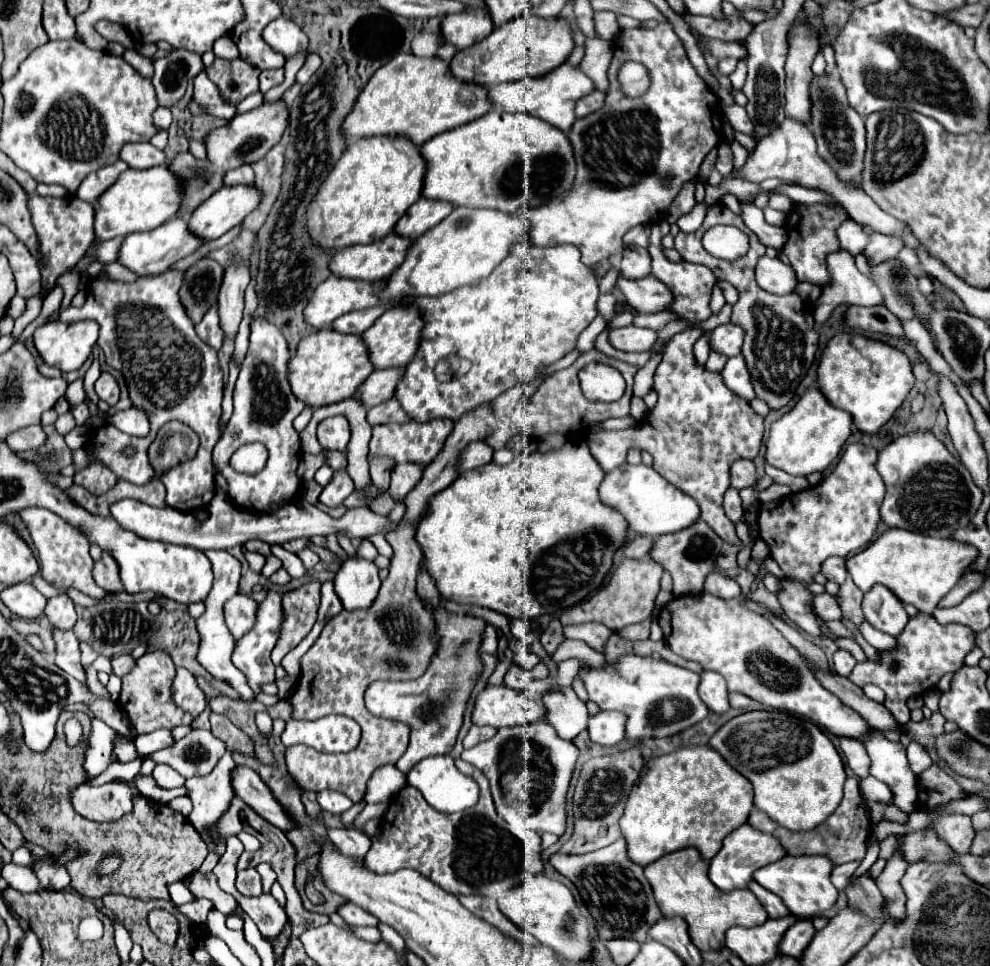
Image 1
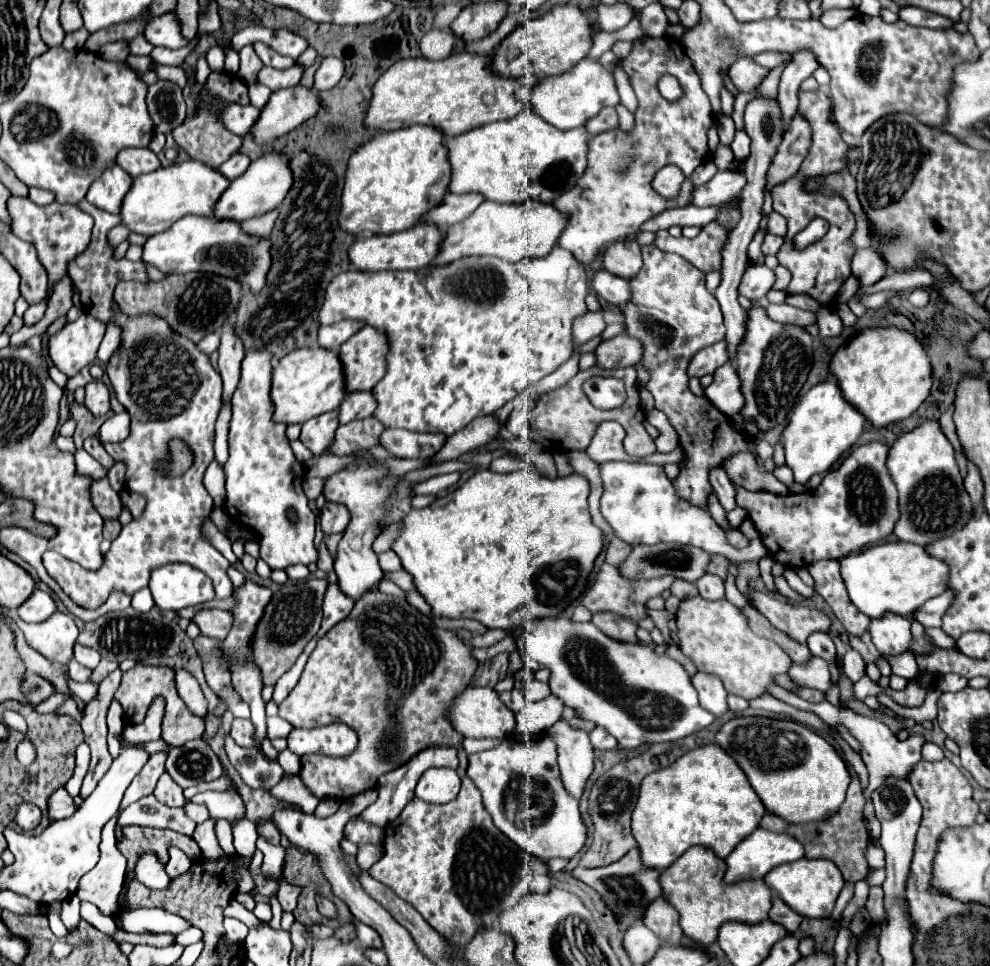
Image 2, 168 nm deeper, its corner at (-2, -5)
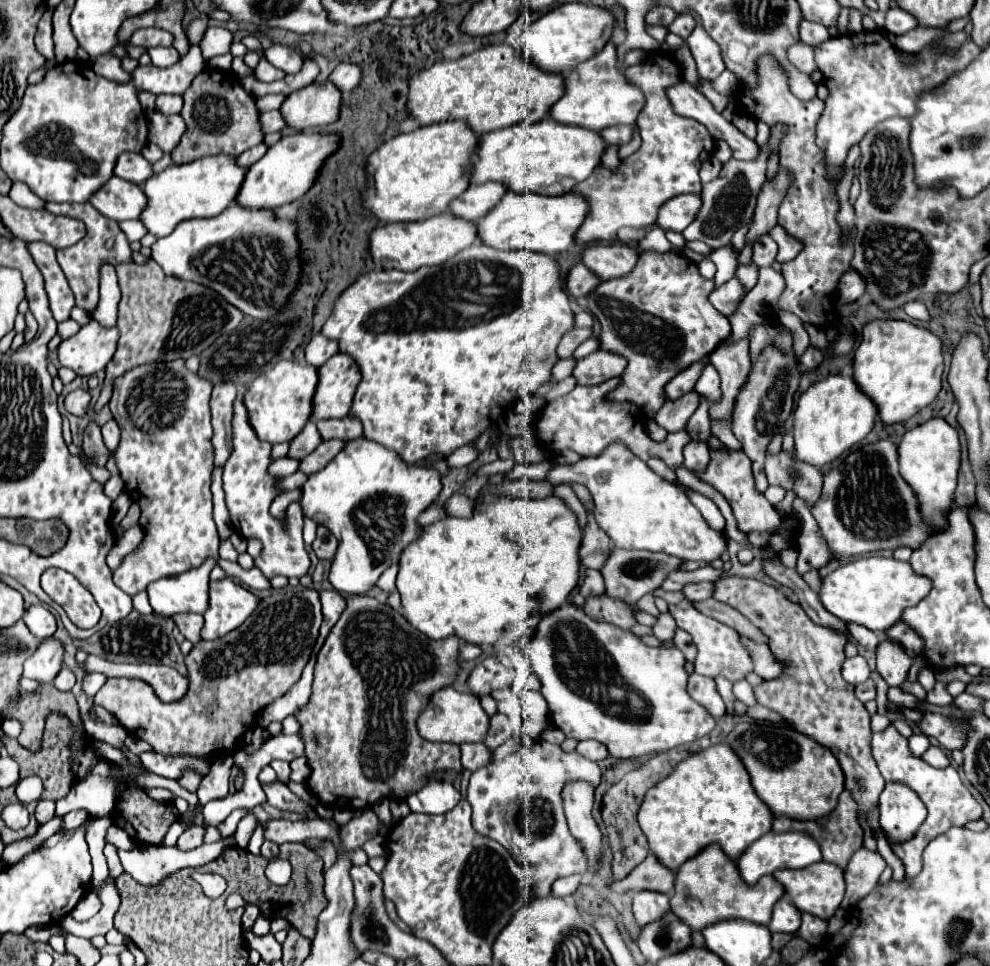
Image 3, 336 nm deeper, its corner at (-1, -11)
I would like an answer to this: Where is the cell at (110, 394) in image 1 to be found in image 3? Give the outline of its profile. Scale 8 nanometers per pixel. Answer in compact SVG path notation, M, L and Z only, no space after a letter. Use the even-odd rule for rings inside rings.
M75 390L65 396L65 410L75 416L83 416L87 406L89 406L89 392L87 390Z

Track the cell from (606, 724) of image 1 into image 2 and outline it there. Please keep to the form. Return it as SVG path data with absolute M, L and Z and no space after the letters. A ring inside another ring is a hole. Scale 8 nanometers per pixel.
M594 728L590 732L590 742L598 750L616 750L618 748L618 740L614 736L610 736L604 728Z

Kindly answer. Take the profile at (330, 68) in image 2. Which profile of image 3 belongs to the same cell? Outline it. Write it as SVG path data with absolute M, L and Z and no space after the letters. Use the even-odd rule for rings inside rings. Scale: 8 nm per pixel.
M341 62L333 70L333 74L329 76L329 80L333 84L337 84L339 90L351 92L351 90L355 90L361 84L361 76L363 76L363 72L361 72L359 64L345 64L345 62Z

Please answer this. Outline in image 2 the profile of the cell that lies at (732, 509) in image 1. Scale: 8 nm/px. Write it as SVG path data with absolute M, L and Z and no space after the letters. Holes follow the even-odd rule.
M716 468L714 472L710 472L710 482L712 482L712 488L714 488L722 508L726 512L734 510L736 508L736 488L730 482L730 478L726 476L726 472L722 468Z

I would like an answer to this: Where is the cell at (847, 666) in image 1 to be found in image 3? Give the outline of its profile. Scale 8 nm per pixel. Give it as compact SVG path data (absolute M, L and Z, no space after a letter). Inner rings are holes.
M863 656L845 658L845 662L841 664L841 674L849 684L855 686L855 684L861 684L869 678L869 666Z

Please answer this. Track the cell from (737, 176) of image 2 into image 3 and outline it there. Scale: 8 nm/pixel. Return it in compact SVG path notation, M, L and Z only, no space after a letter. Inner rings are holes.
M681 194L677 198L671 198L659 208L657 214L657 226L661 230L673 230L673 232L683 232L689 222L693 222L697 214L697 206L701 206L701 198L697 194Z

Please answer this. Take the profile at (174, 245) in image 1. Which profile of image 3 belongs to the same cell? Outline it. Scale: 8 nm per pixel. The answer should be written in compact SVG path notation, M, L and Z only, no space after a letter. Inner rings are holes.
M239 202L215 218L179 222L169 236L157 238L151 258L165 274L213 288L255 320L269 320L281 312L303 272L297 222L281 220L273 210L249 210Z

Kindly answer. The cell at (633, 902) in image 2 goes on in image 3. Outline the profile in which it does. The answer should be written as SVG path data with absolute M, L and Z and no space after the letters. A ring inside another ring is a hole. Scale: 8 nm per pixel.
M649 854L649 858L645 858L645 862L641 862L641 866L637 866L637 870L633 870L633 874L629 874L629 878L613 882L611 888L619 894L623 894L631 888L673 894L673 886L675 886L673 870L669 870L653 854Z

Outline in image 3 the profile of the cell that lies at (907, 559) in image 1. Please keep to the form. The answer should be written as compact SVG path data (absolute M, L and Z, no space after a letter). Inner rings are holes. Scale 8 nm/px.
M869 556L869 558L861 558L861 560L853 560L847 564L841 564L837 570L829 572L823 580L821 580L821 590L819 590L819 598L823 602L823 606L835 614L837 618L845 620L845 622L853 622L853 624L861 624L873 632L885 632L889 626L893 626L893 622L899 622L903 608L915 606L921 598L925 598L925 594L929 594L931 590L931 582L925 576L913 574L911 566L907 562L897 562L895 558L881 558L881 556Z

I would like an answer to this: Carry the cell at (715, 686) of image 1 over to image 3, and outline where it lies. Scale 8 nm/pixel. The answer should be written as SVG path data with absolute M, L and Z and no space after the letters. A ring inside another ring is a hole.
M689 674L689 684L687 684L687 692L689 696L701 704L703 708L707 708L707 712L713 718L721 718L725 714L725 704L715 688L715 680L713 678L705 678L701 674Z

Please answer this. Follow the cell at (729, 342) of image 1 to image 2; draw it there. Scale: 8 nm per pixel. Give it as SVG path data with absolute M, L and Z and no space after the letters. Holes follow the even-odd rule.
M720 340L712 346L702 348L698 354L694 354L694 358L690 360L690 366L688 366L688 376L700 378L704 374L714 374L728 360L730 360L730 354L726 348L726 340Z

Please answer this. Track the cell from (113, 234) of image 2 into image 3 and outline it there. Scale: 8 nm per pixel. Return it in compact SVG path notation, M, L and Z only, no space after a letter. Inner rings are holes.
M125 220L125 222L119 222L119 228L125 232L125 236L127 236L129 242L141 240L147 234L147 228L143 226L141 220Z

